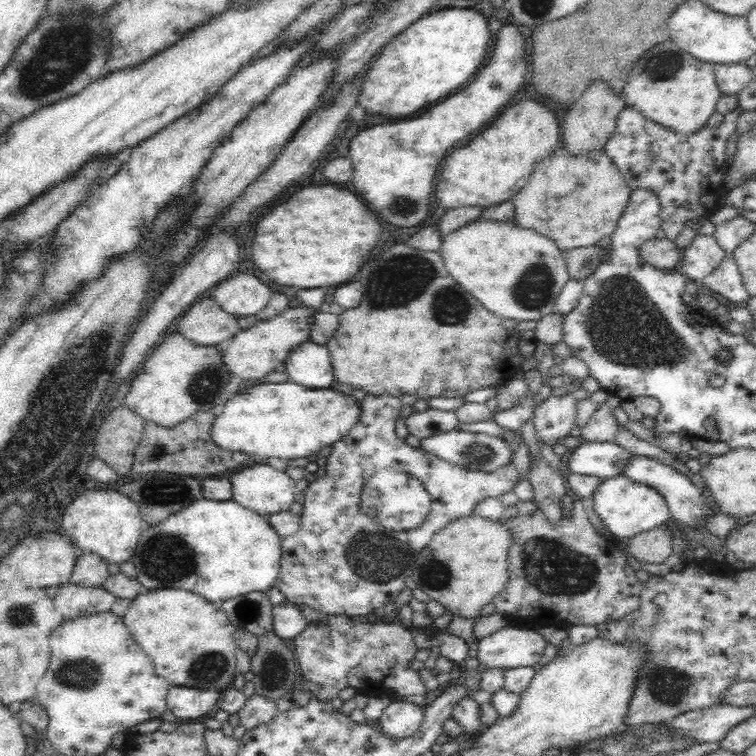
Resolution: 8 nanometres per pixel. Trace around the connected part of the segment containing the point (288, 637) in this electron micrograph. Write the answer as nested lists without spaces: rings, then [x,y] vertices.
[[[288,601],[281,605],[273,605],[272,616],[273,631],[289,643],[309,624],[309,621],[300,613],[300,609]]]

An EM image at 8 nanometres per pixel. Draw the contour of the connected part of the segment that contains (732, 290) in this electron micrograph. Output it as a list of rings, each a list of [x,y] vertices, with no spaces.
[[[732,255],[724,257],[722,262],[699,284],[706,292],[718,292],[730,302],[744,303],[744,300],[750,298],[749,292],[743,285],[739,266]]]

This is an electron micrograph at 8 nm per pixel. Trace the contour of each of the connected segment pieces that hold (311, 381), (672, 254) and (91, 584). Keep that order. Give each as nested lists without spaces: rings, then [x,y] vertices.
[[[312,341],[301,342],[293,346],[283,362],[288,380],[311,389],[328,388],[332,382],[333,366],[329,350],[325,345]]]
[[[654,238],[644,242],[644,244],[640,244],[638,254],[644,262],[672,273],[675,272],[682,255],[676,243],[666,238],[661,240]]]
[[[79,553],[68,582],[88,588],[98,588],[103,586],[110,576],[108,566],[104,559],[94,553]]]

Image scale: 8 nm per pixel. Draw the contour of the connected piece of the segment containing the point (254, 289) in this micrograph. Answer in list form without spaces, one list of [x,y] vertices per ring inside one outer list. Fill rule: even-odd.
[[[244,272],[231,275],[226,282],[220,281],[215,288],[211,297],[216,304],[238,318],[258,314],[273,294],[268,284],[262,284],[256,276]]]

